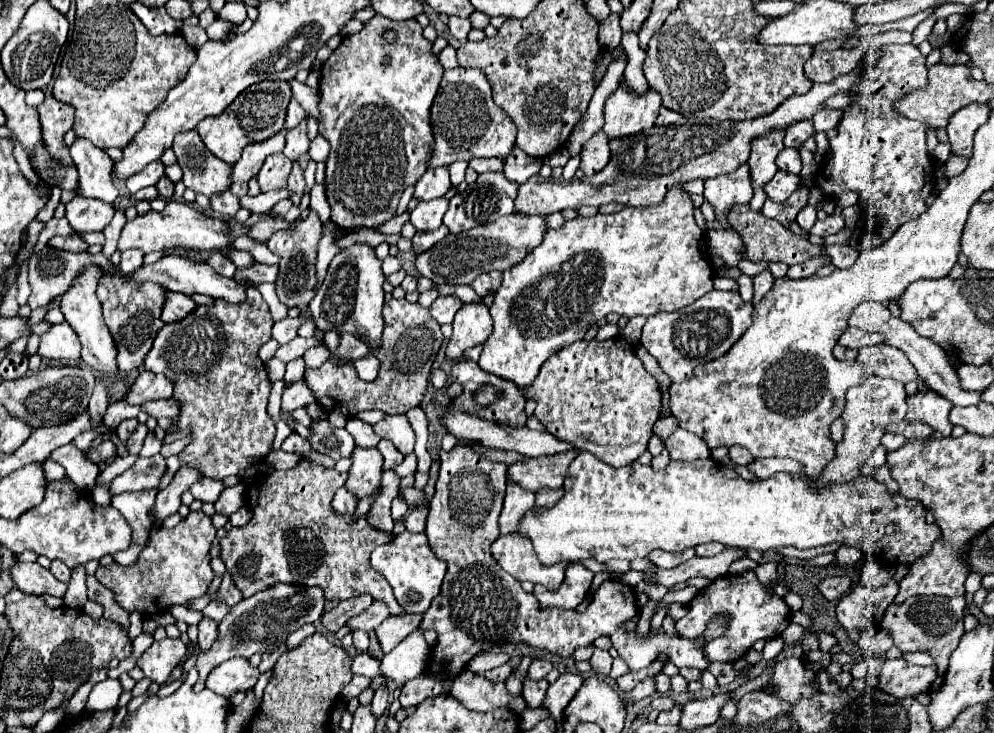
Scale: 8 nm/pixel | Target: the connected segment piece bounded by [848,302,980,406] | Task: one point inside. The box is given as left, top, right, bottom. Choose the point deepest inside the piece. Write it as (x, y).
(929, 359)

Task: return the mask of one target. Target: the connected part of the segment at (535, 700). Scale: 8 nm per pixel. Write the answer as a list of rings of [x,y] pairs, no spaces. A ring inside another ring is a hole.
[[[524,680],[524,690],[522,690],[522,696],[524,696],[524,700],[526,700],[526,704],[530,706],[530,708],[538,708],[538,706],[542,706],[542,702],[544,702],[544,698],[546,698],[546,690],[548,690],[548,682],[546,680],[538,680],[538,682],[534,682],[534,680]]]

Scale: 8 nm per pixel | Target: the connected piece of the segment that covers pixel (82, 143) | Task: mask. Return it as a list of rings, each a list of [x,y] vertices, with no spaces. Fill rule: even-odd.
[[[78,138],[70,146],[70,154],[76,158],[76,168],[80,174],[78,194],[112,204],[119,192],[112,184],[114,160],[106,154],[106,150],[94,146],[90,140]]]

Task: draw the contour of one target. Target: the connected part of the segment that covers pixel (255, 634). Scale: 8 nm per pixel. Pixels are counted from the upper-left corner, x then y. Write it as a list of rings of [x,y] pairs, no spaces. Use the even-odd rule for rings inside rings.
[[[276,584],[276,588],[268,588],[268,592],[260,592],[260,596],[238,602],[218,624],[218,638],[212,648],[198,652],[196,670],[200,674],[200,680],[204,682],[212,668],[230,658],[250,658],[256,652],[266,654],[276,650],[292,630],[316,622],[322,616],[324,604],[326,600],[320,596],[320,588],[294,588],[292,584]]]

